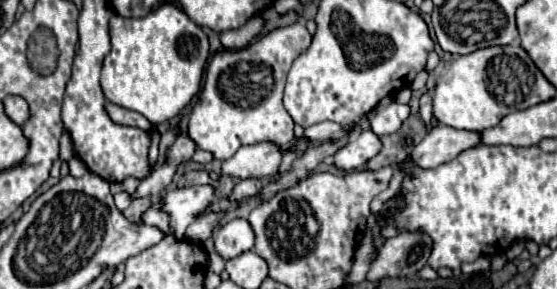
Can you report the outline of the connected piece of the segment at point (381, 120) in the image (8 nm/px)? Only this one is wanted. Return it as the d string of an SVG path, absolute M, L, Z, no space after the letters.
M393 101L389 107L385 107L383 111L379 111L373 119L371 119L371 129L373 133L381 135L389 135L399 131L399 127L403 125L403 121L409 117L409 105L401 105L397 101Z

